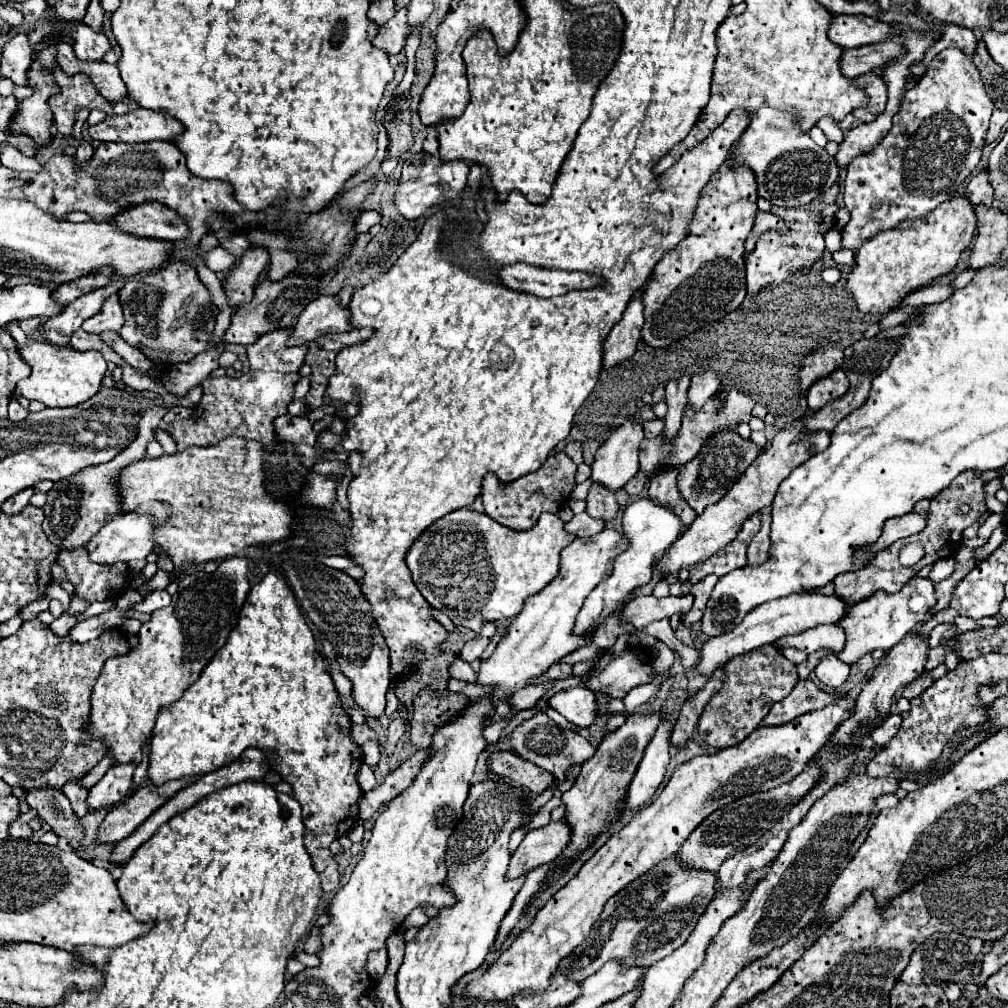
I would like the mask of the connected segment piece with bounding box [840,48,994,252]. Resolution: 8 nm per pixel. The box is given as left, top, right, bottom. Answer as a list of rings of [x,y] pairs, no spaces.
[[[946,48],[940,52],[940,58],[928,66],[926,74],[906,92],[900,112],[894,118],[892,130],[882,138],[874,150],[854,158],[846,168],[844,180],[844,206],[850,210],[852,218],[844,226],[842,246],[848,250],[858,250],[866,240],[874,238],[882,230],[890,230],[902,220],[912,220],[932,212],[942,202],[948,202],[958,194],[964,180],[978,166],[984,138],[992,114],[992,100],[988,98],[984,84],[980,82],[980,74],[966,54],[956,48]]]

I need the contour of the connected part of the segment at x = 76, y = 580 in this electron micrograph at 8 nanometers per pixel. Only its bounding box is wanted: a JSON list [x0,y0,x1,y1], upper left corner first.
[56,550,128,602]

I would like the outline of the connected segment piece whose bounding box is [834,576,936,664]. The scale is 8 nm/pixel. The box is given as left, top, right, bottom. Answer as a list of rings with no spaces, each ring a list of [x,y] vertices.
[[[914,576],[900,592],[896,594],[886,594],[886,592],[876,592],[872,598],[862,600],[848,608],[844,618],[840,618],[838,626],[846,634],[846,644],[844,650],[834,652],[842,662],[854,664],[858,662],[864,654],[872,652],[874,648],[890,650],[896,646],[916,624],[920,624],[926,618],[926,612],[936,604],[934,598],[934,584],[928,578],[918,578]]]

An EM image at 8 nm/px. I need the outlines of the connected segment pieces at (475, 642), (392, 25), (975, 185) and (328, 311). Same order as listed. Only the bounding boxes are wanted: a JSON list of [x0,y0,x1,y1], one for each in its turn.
[[460,622,496,662],[372,10,408,54],[966,172,994,207],[286,296,350,346]]

